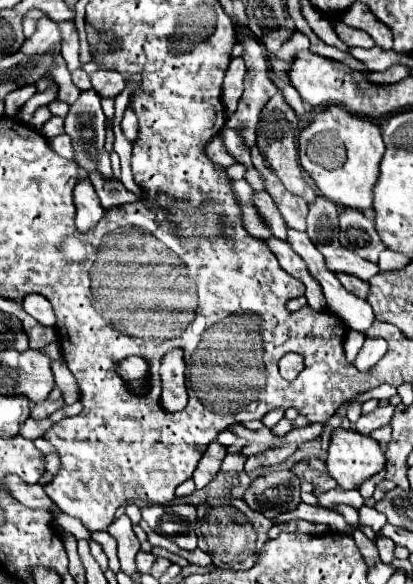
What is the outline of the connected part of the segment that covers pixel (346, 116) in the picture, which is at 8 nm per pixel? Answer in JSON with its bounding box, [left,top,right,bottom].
[299,106,385,212]

